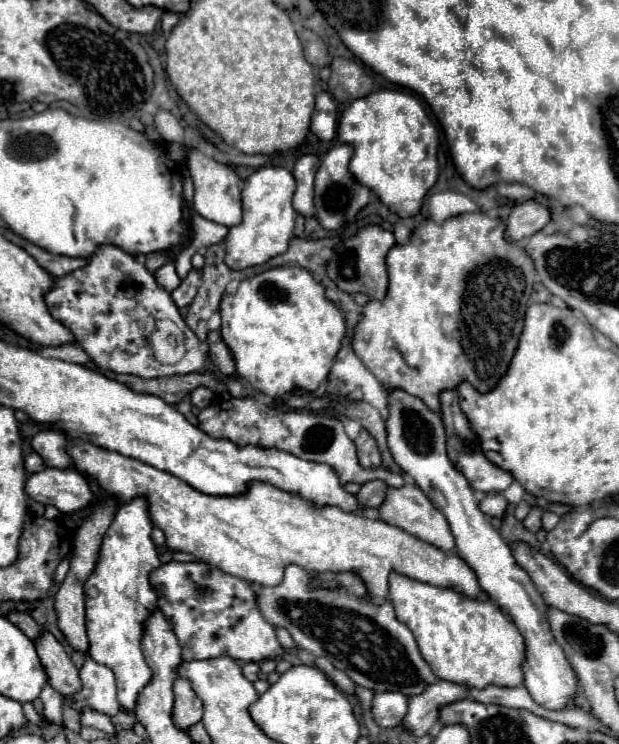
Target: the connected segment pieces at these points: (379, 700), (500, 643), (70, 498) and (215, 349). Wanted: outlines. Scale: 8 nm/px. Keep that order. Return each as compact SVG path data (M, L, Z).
M377 693L373 699L373 717L379 727L397 727L407 713L407 697L401 693Z
M395 571L389 575L389 599L397 611L397 619L411 629L421 655L425 657L425 661L429 661L429 667L433 669L433 673L437 673L437 677L477 689L483 689L485 685L513 687L523 683L521 657L525 657L525 645L521 645L521 633L513 629L513 623L505 617L505 613L501 613L501 609L497 609L497 605L493 605L493 601L471 599L453 589L421 583L405 575L397 575Z
M49 467L41 473L29 475L25 483L25 493L31 501L41 505L53 505L61 513L73 513L95 501L85 477L73 467Z
M211 331L211 333L207 335L207 345L209 345L209 357L211 357L211 361L215 363L215 367L217 367L223 375L227 375L227 377L235 375L235 361L233 361L233 357L231 357L227 345L223 343L219 331Z

